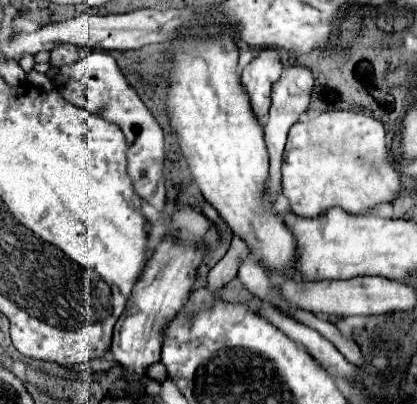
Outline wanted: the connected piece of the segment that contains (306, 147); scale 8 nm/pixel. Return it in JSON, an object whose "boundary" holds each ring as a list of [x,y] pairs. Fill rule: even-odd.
{"boundary":[[[324,111],[310,121],[292,125],[282,159],[282,193],[296,215],[314,219],[332,207],[342,207],[346,213],[360,215],[380,203],[392,203],[398,197],[400,187],[400,173],[396,171],[392,151],[386,145],[384,127],[374,117],[352,111]]]}

